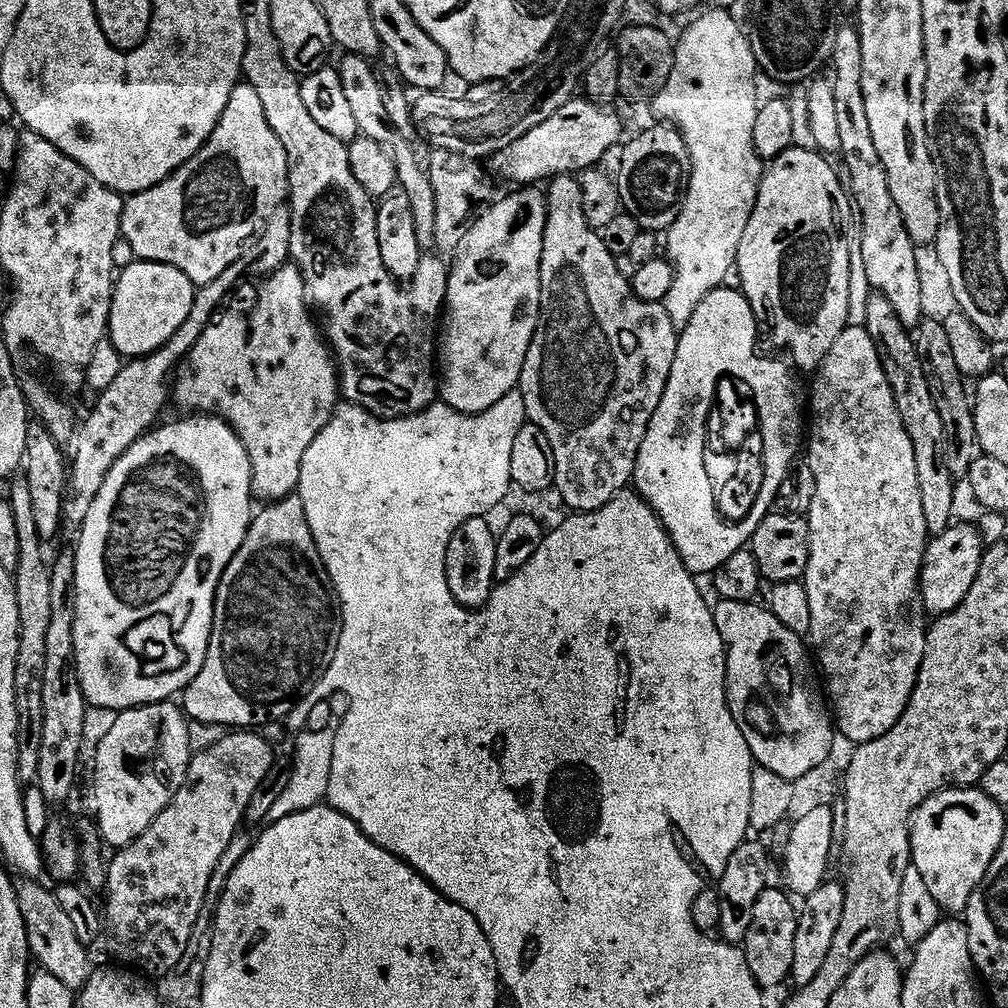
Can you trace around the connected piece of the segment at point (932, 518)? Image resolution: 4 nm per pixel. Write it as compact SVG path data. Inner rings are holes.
M873 294L870 306L866 306L863 327L878 346L890 390L894 390L894 402L898 402L898 414L902 414L906 434L910 434L910 442L914 442L914 462L918 462L918 490L922 490L922 514L926 514L926 526L932 536L941 536L954 523L952 511L956 508L958 480L948 469L946 426L942 426L938 406L934 406L934 394L930 394L930 382L916 349L916 341L902 318L898 318L889 299L879 294Z

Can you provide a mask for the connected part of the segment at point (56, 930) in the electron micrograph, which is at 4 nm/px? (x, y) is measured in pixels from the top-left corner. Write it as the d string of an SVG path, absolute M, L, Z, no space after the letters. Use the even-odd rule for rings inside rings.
M24 880L16 890L18 906L22 910L22 918L26 922L31 959L35 963L37 960L40 963L37 965L43 971L54 974L54 978L58 978L58 982L62 982L62 986L80 990L89 978L89 949L78 938L78 933L74 931L74 926L70 923L70 917L63 912L62 906L58 906L55 891L51 887L43 888L42 885L43 883L35 880Z

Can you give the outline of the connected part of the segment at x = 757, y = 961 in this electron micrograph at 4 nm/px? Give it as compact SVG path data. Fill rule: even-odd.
M775 886L765 889L753 911L753 922L749 933L742 943L744 957L750 966L750 974L754 974L757 984L764 990L776 988L783 980L787 981L791 977L794 966L794 938L798 930L798 908L797 905L796 908L792 905L793 897L787 891L784 892L779 892Z

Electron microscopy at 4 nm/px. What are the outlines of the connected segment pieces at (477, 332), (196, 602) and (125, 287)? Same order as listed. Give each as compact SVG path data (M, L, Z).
M516 190L513 196L508 196L505 200L497 199L491 206L485 207L477 216L476 224L470 226L470 234L466 234L466 238L462 238L462 246L458 246L456 255L450 264L446 308L449 313L452 311L452 317L448 320L448 333L445 336L443 333L442 351L438 356L438 364L442 369L442 379L438 384L438 396L443 403L448 404L454 410L464 412L467 416L477 416L480 412L490 410L490 406L502 402L502 398L506 398L506 394L517 391L522 366L526 362L526 354L530 350L532 339L538 330L540 299L542 298L542 242L546 230L548 206L545 193L536 191L540 190Z
M192 414L188 420L176 420L173 424L161 423L145 432L143 438L134 442L102 482L86 522L78 530L80 541L74 545L76 554L76 621L74 622L74 654L78 666L78 678L84 699L93 709L105 708L111 714L127 712L129 708L142 708L146 704L162 704L179 697L185 688L198 678L206 662L210 646L210 634L214 622L216 591L225 570L230 566L234 554L242 546L252 524L254 497L252 495L252 467L244 443L236 431L225 420L211 414Z
M147 262L130 265L122 271L120 280L112 289L112 309L108 319L107 339L111 340L112 345L124 358L139 358L157 352L162 346L166 346L166 342L170 342L170 338L174 338L174 334L178 334L182 322L190 318L192 308L196 305L197 291L197 285L192 284L190 278L186 278L186 274L182 274L182 270L174 266Z

